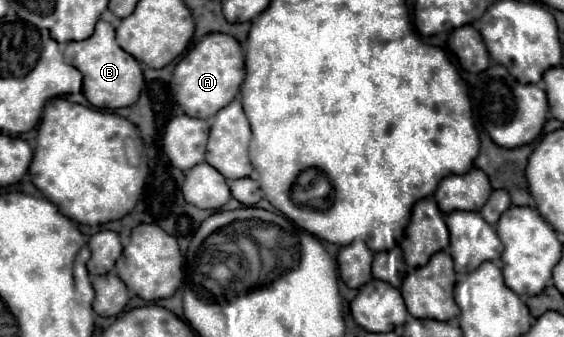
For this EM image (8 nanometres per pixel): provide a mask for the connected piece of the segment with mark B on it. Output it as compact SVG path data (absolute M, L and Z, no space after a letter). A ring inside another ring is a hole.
M99 20L95 34L83 42L69 42L65 48L65 60L83 74L83 94L95 108L123 108L135 104L143 88L143 72L139 62L119 48L115 42L115 30L109 22Z

